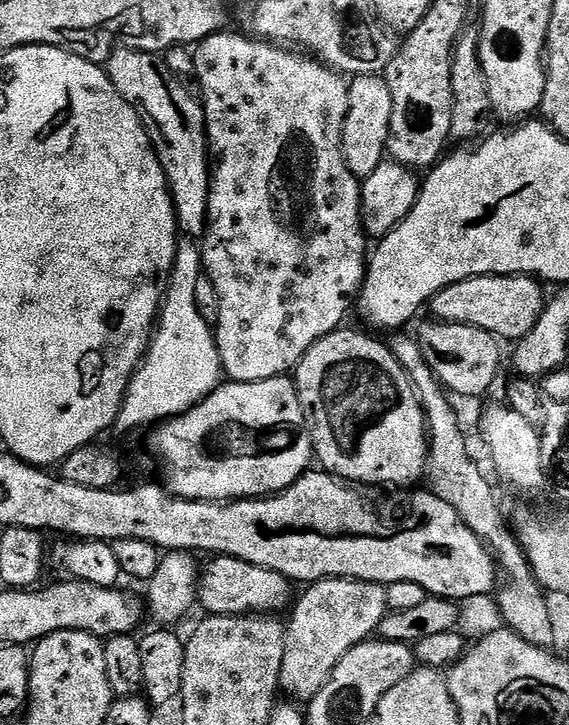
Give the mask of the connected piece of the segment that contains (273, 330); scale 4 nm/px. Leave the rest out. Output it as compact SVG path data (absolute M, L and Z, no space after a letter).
M221 30L207 36L205 40L201 40L195 45L194 55L196 57L196 74L195 79L200 80L200 88L204 91L202 95L202 107L204 109L204 128L208 131L208 158L210 164L210 179L208 182L208 223L204 229L202 237L202 255L204 257L203 275L210 278L210 282L214 282L214 290L218 290L218 318L214 325L214 335L216 345L220 351L220 362L222 372L229 381L238 384L253 384L254 382L262 382L266 378L274 378L275 376L283 376L291 373L299 364L300 360L306 354L306 350L310 350L310 346L314 346L314 342L318 342L322 338L326 338L330 333L337 331L341 327L340 324L344 320L344 315L348 311L353 311L354 305L357 303L360 290L364 287L364 273L366 265L370 259L370 240L364 235L364 227L362 226L362 218L360 217L360 185L361 181L356 179L356 175L346 166L344 155L340 149L340 131L344 125L346 118L346 110L348 109L348 86L349 81L345 79L339 72L329 68L326 64L321 64L319 60L299 51L289 50L287 47L279 44L270 44L267 40L255 39L243 31L228 32L229 30Z

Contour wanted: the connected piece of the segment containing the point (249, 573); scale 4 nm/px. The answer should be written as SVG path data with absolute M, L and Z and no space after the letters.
M213 555L211 557L212 560L207 565L206 563L203 565L202 571L200 573L200 583L198 585L198 604L199 607L202 609L205 608L205 613L207 613L208 616L247 616L249 614L280 614L276 612L280 612L289 607L293 603L294 600L294 592L292 596L292 588L293 585L290 583L290 581L285 578L282 574L278 574L274 570L266 570L262 566L254 566L250 562L242 562L242 558L234 558L233 556L217 556Z

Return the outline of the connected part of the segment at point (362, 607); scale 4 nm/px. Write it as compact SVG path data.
M318 580L305 588L308 589L301 596L299 593L298 599L291 605L292 617L286 620L280 671L280 692L296 702L307 702L316 696L318 690L326 686L334 666L346 658L350 649L369 639L379 629L384 613L388 611L386 587L382 584L371 584L365 580Z

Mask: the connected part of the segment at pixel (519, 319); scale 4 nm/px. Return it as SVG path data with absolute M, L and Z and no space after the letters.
M475 276L446 286L430 301L431 315L447 324L469 324L486 330L501 341L515 342L530 334L544 312L546 295L541 281L530 276Z

